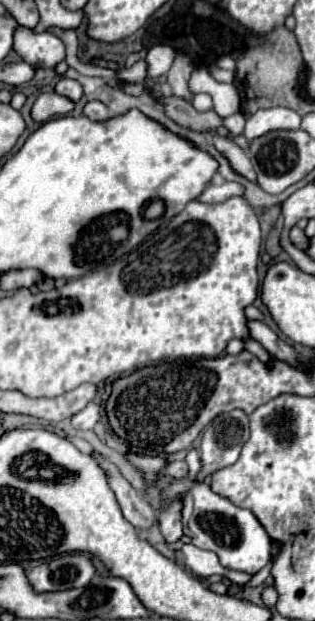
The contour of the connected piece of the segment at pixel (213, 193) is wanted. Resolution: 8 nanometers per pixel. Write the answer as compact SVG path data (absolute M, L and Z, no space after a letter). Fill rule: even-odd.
M223 183L223 185L209 185L201 195L199 199L205 201L205 203L223 203L227 201L229 197L245 197L245 187L241 183Z

